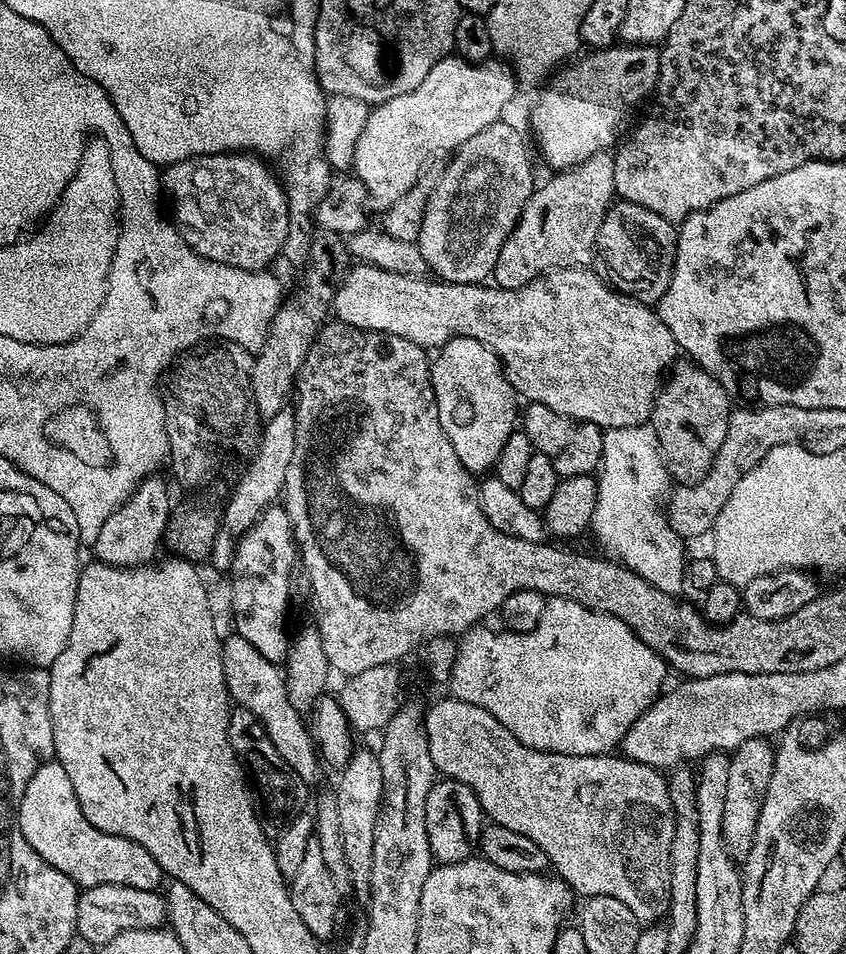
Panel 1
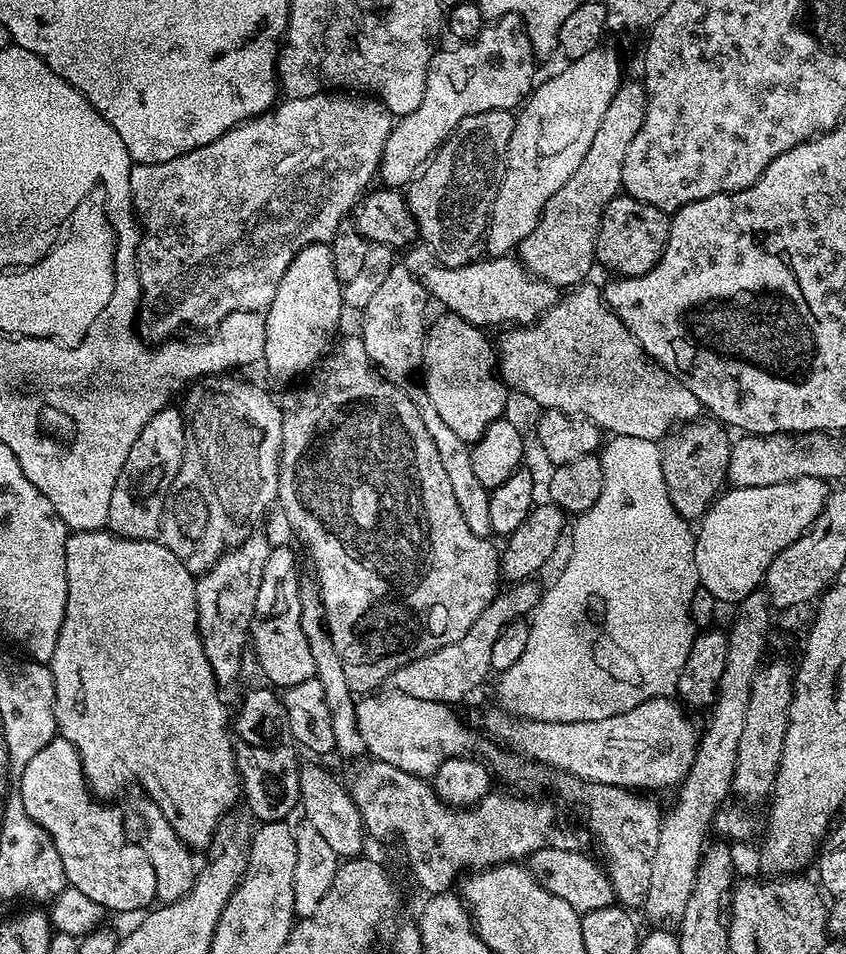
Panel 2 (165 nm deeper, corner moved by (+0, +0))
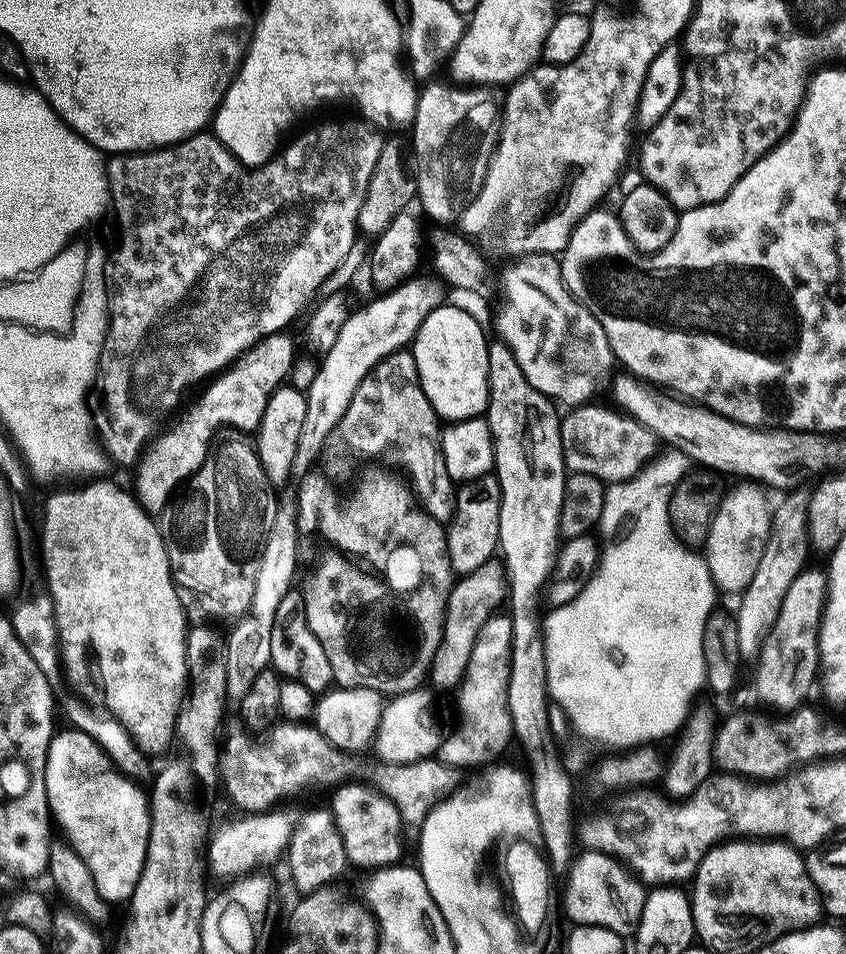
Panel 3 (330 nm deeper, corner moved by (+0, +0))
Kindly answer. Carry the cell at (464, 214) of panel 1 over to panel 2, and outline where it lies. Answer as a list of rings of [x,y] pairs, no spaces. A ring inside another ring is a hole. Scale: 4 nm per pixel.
[[[490,110],[462,118],[459,126],[437,148],[435,156],[424,165],[412,183],[407,185],[407,204],[416,220],[419,239],[428,243],[429,250],[436,255],[437,265],[460,268],[473,259],[472,251],[476,244],[478,248],[481,243],[495,196],[499,194],[500,184],[503,182],[507,148],[510,146],[515,122],[516,116],[511,111],[502,110]]]

